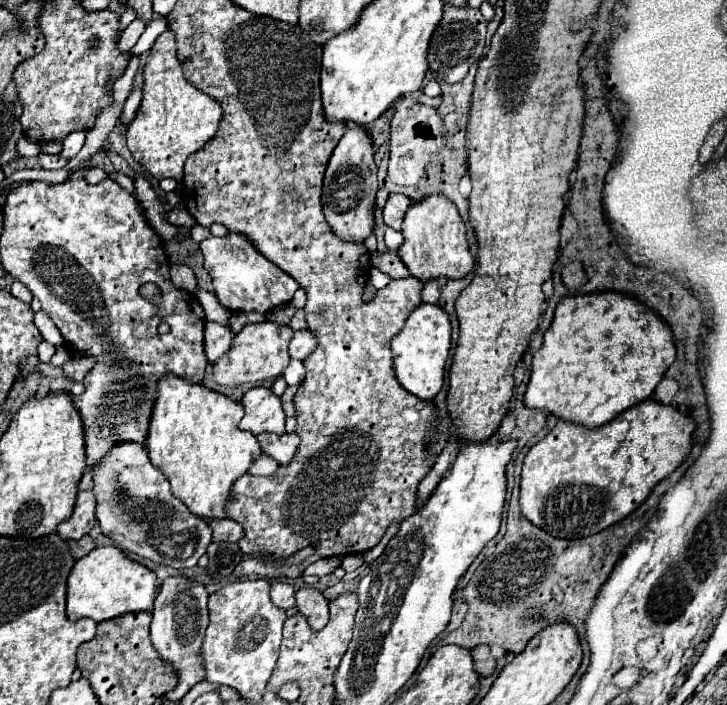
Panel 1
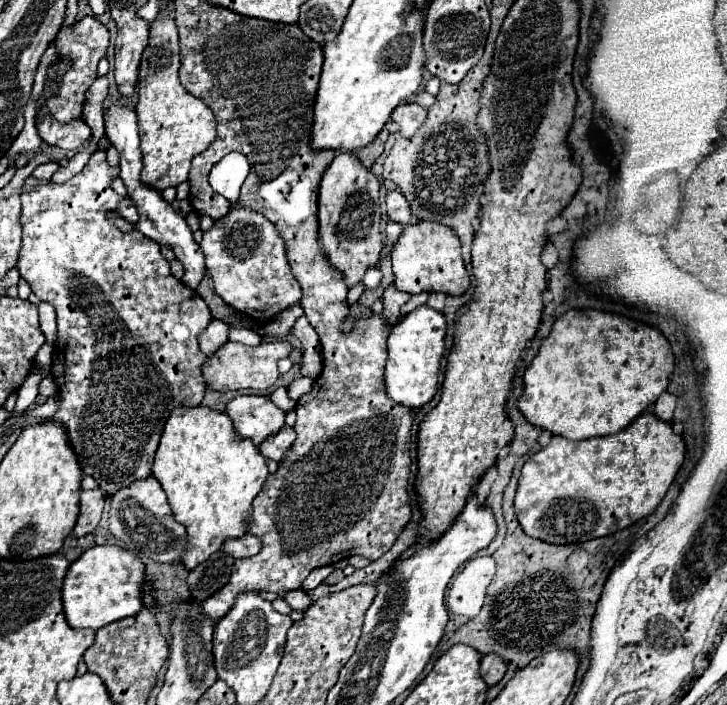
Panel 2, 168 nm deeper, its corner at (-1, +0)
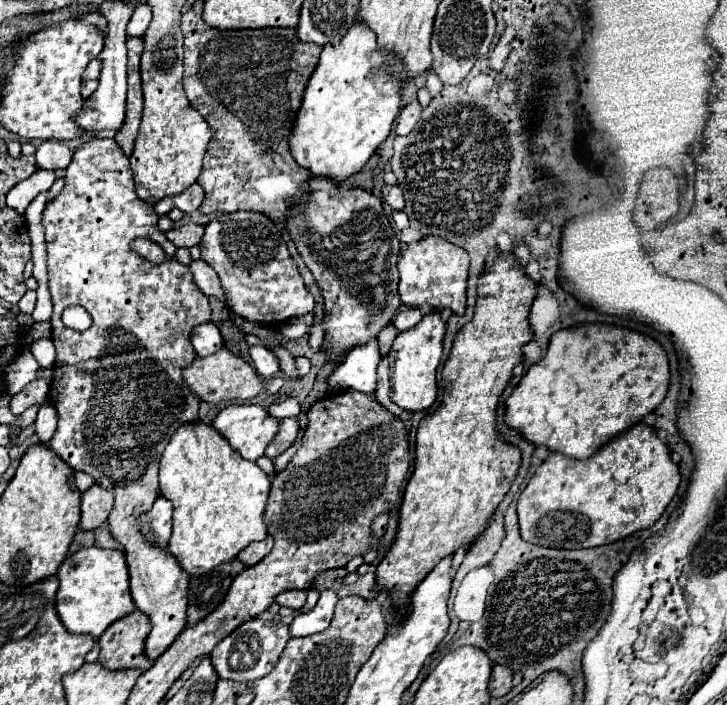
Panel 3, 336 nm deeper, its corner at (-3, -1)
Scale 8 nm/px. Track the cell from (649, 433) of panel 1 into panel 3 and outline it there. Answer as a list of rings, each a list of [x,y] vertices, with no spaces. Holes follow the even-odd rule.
[[[636,423],[612,441],[602,445],[588,459],[572,459],[562,453],[550,457],[534,471],[526,489],[518,497],[518,523],[522,539],[554,549],[584,549],[614,543],[634,531],[652,527],[666,505],[672,501],[680,485],[678,465],[670,457],[668,445],[658,437],[656,429],[646,423]]]

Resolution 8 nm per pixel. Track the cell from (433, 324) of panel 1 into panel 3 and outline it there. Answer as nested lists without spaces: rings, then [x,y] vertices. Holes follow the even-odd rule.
[[[430,311],[422,317],[422,321],[406,331],[402,331],[392,345],[390,351],[390,399],[408,411],[424,411],[428,409],[438,395],[436,385],[436,369],[442,357],[442,339],[444,339],[446,323],[442,321],[438,311]]]

